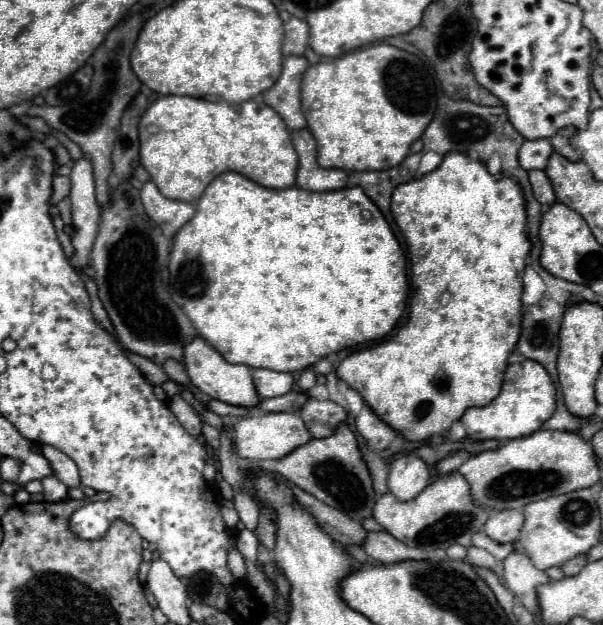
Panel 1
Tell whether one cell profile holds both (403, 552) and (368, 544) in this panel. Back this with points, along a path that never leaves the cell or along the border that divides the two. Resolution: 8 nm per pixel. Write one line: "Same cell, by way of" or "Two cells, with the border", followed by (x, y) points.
Same cell, by way of (386, 554)

